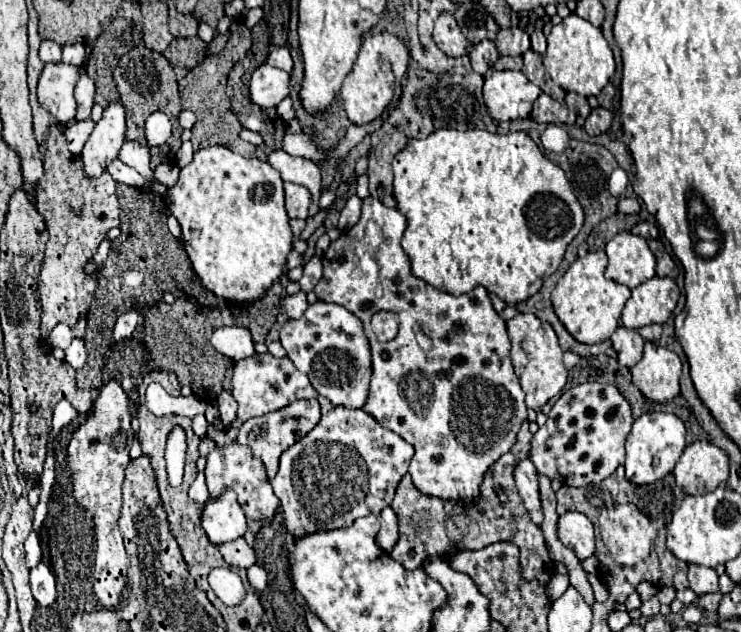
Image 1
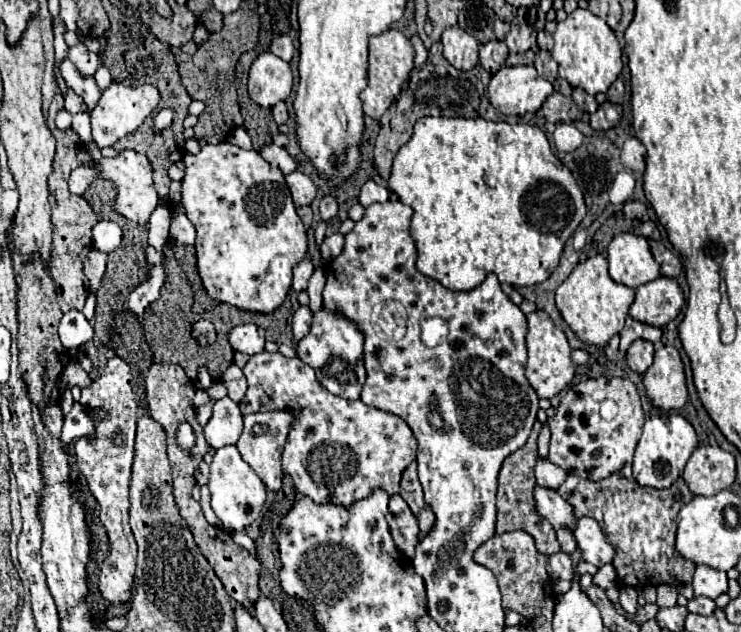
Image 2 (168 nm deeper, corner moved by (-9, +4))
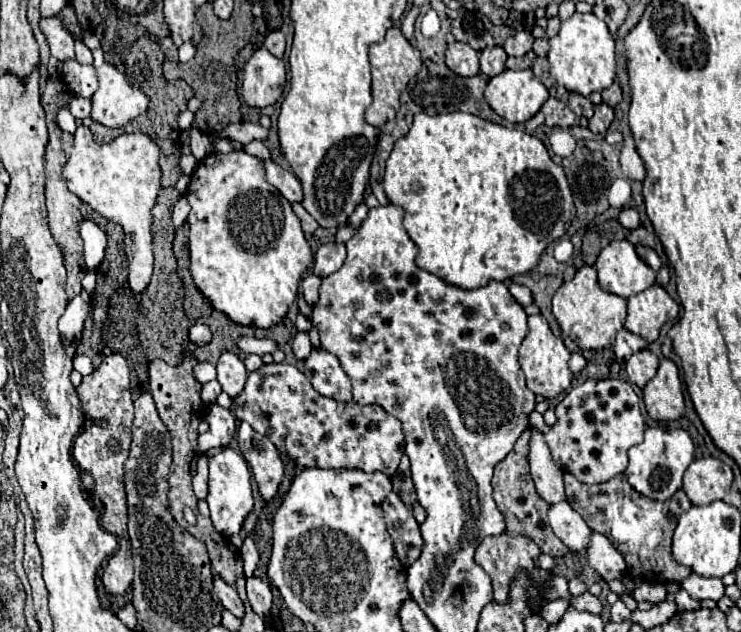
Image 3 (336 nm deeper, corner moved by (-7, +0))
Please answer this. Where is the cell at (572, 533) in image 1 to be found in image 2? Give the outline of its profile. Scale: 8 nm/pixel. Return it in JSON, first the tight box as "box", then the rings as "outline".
{"box":[573,517,615,567],"outline":[[[579,517],[577,525],[573,529],[573,535],[575,535],[579,551],[587,563],[601,567],[601,565],[613,561],[615,549],[605,541],[603,531],[593,517]]]}

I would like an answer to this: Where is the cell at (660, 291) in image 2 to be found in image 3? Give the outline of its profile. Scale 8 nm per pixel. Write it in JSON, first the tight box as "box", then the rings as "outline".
{"box":[625,285,679,343],"outline":[[[651,285],[643,293],[629,297],[627,305],[625,329],[643,337],[647,343],[653,343],[659,337],[663,323],[677,319],[679,315],[679,305],[659,285]]]}

